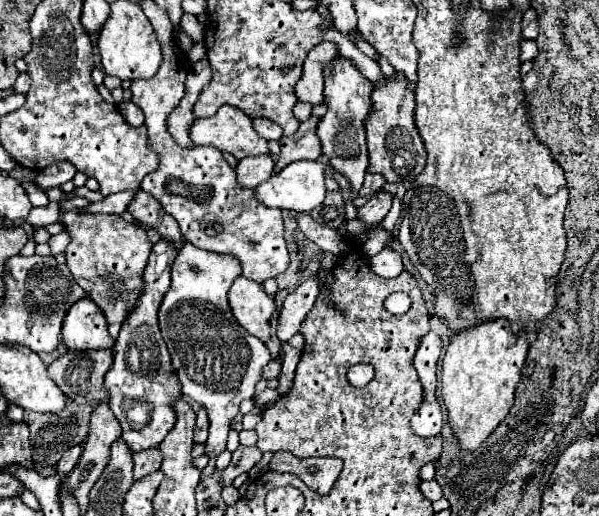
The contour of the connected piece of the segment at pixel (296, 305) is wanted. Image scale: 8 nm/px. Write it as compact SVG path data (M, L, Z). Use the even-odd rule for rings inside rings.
M313 275L285 297L277 325L279 341L287 343L299 331L299 325L313 307L317 295L319 295L319 275Z

